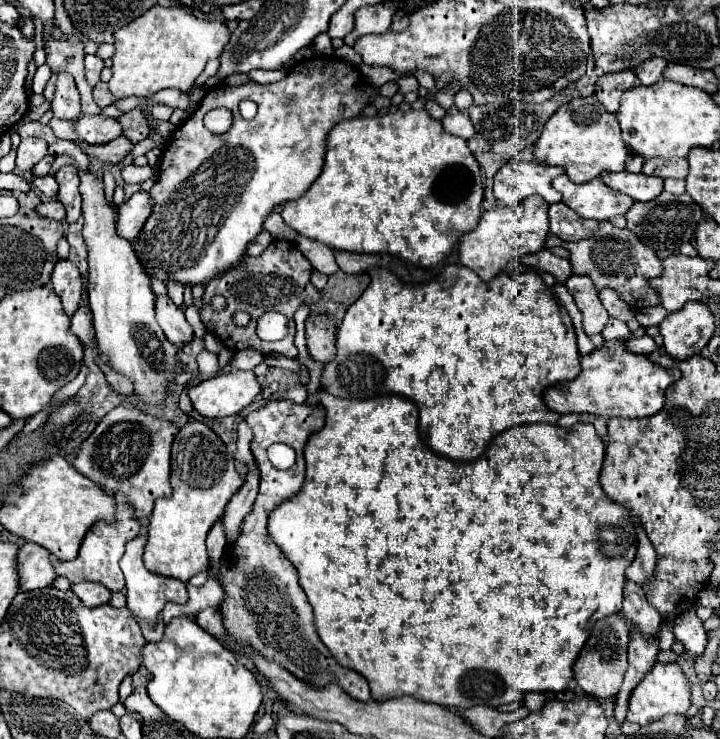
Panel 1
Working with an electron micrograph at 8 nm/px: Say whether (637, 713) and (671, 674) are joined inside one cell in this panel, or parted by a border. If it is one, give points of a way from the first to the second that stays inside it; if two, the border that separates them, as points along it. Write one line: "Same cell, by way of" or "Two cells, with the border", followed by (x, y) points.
Same cell, by way of (664, 709)

